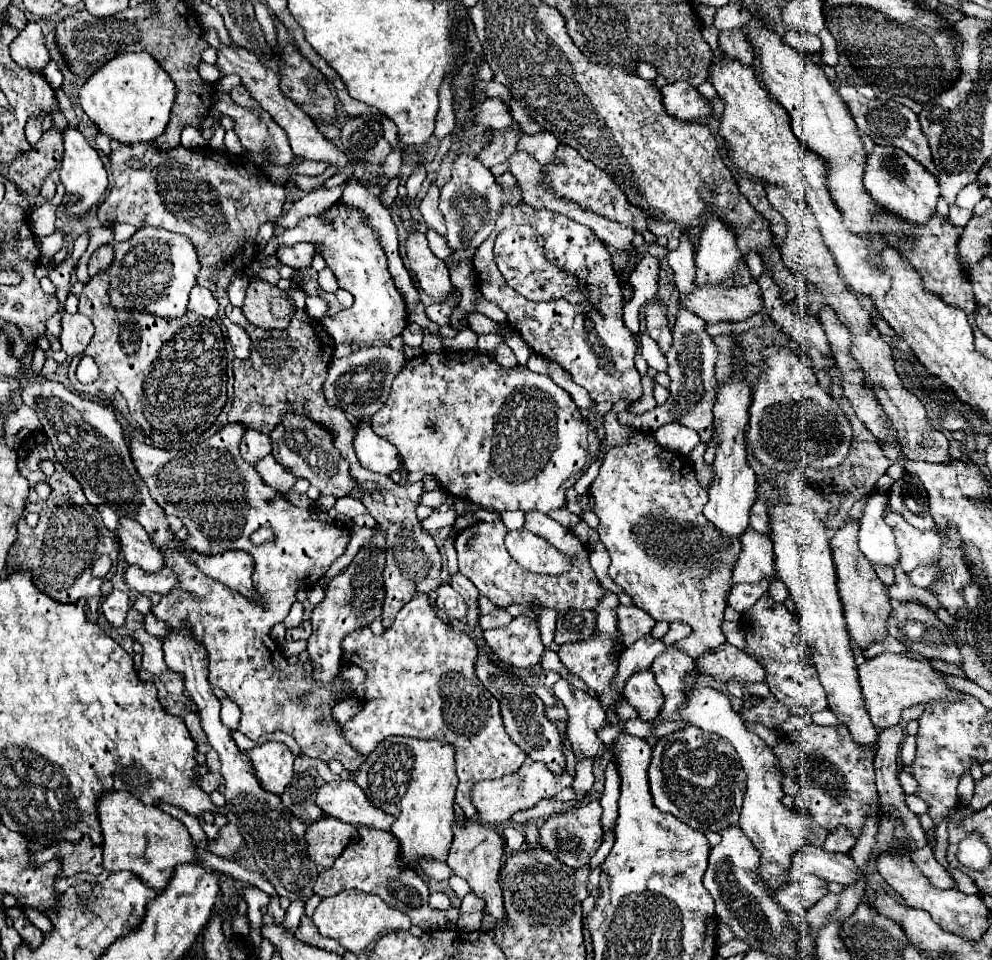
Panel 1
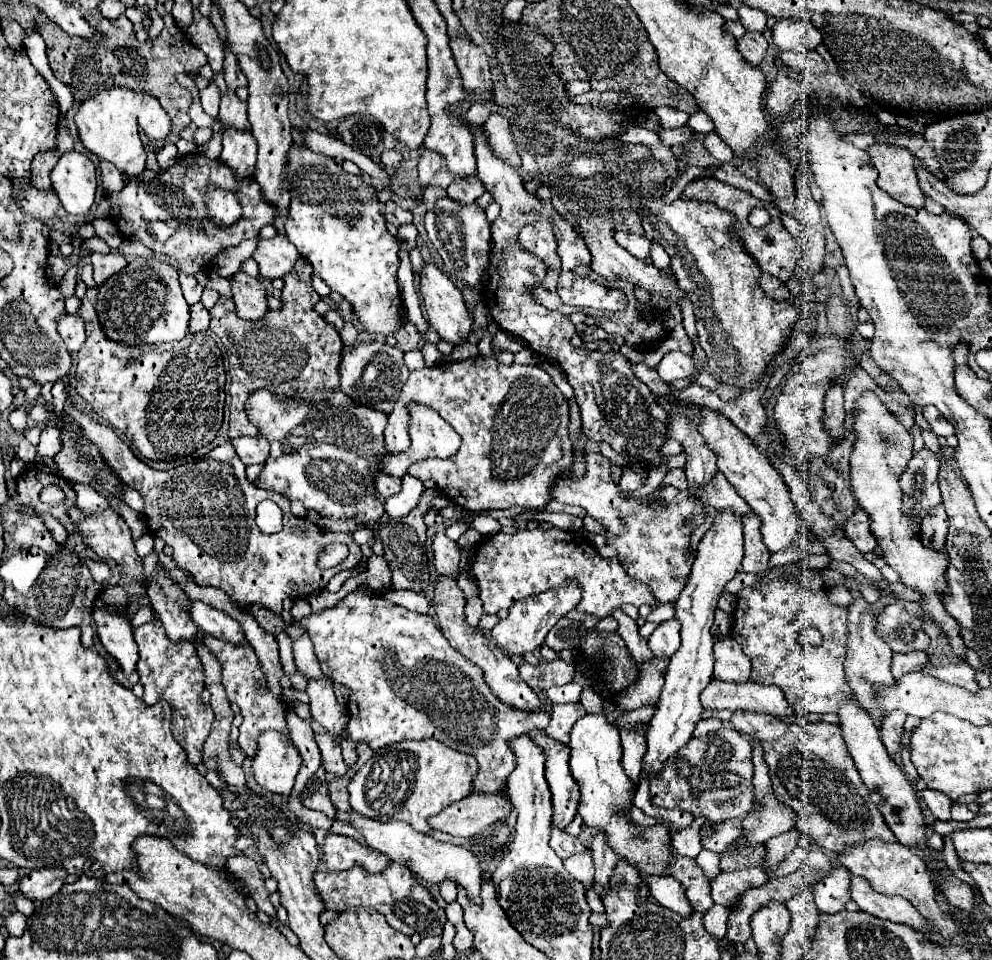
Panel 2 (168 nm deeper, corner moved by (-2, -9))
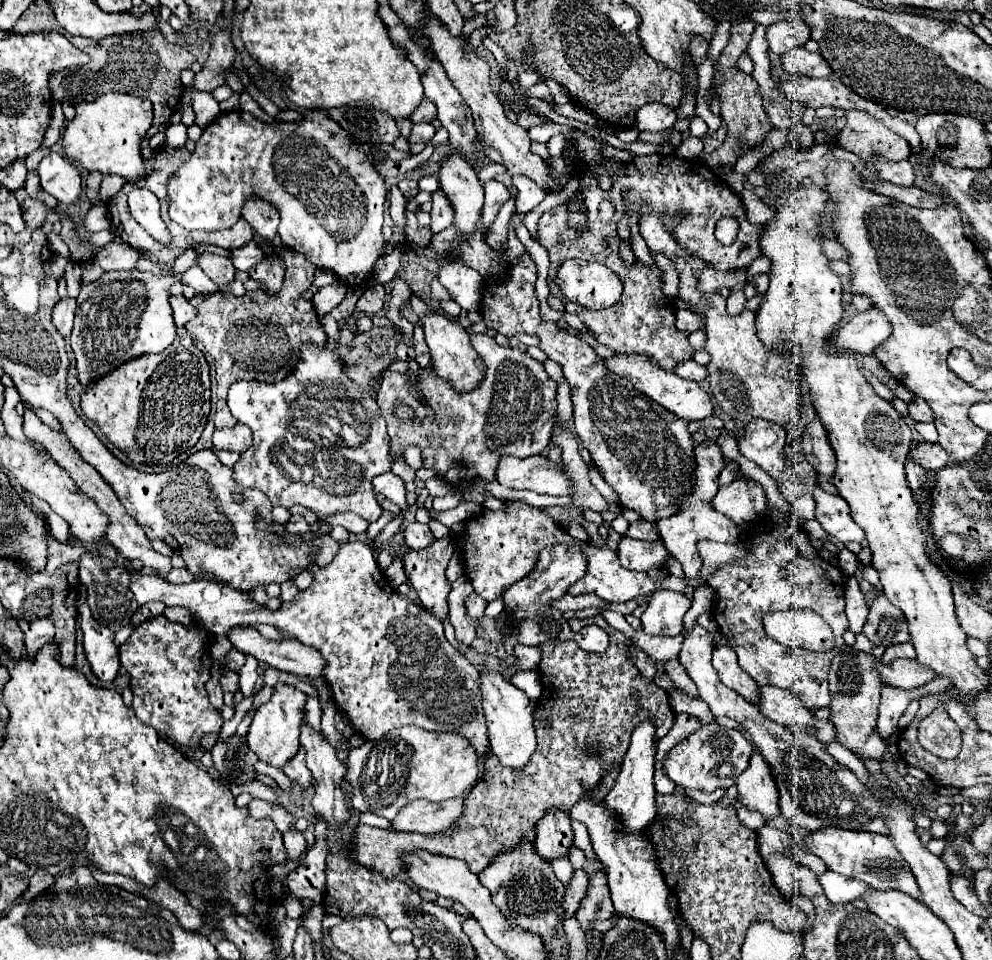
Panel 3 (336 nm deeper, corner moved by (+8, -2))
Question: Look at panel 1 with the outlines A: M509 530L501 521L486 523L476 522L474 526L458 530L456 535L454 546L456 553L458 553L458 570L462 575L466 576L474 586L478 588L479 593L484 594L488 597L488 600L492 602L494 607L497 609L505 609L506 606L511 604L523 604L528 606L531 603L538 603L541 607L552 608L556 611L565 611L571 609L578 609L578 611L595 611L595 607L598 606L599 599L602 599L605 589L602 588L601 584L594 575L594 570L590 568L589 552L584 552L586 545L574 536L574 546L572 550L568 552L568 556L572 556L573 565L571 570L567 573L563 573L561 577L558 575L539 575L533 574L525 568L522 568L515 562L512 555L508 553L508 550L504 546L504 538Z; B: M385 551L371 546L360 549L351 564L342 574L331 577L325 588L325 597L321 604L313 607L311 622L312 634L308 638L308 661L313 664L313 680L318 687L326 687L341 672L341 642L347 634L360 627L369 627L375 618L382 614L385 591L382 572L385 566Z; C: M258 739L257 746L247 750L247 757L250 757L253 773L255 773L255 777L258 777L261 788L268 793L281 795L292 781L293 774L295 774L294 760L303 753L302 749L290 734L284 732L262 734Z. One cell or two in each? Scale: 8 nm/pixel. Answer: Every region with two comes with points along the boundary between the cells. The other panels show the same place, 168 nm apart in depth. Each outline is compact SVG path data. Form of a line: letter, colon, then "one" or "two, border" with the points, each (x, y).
A: one
B: one
C: two, border (257, 745), (270, 740), (282, 741), (295, 758)

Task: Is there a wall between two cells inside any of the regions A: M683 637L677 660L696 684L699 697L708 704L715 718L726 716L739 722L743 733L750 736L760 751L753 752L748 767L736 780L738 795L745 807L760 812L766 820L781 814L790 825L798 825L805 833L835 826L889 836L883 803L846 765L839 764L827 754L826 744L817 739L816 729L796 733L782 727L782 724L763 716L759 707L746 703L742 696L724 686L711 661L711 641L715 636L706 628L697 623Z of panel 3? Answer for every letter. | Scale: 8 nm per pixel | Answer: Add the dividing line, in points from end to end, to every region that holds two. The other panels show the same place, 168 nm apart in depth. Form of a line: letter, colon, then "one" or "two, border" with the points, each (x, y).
A: two, border (760, 752), (762, 759), (770, 768), (778, 794), (777, 806), (781, 813)

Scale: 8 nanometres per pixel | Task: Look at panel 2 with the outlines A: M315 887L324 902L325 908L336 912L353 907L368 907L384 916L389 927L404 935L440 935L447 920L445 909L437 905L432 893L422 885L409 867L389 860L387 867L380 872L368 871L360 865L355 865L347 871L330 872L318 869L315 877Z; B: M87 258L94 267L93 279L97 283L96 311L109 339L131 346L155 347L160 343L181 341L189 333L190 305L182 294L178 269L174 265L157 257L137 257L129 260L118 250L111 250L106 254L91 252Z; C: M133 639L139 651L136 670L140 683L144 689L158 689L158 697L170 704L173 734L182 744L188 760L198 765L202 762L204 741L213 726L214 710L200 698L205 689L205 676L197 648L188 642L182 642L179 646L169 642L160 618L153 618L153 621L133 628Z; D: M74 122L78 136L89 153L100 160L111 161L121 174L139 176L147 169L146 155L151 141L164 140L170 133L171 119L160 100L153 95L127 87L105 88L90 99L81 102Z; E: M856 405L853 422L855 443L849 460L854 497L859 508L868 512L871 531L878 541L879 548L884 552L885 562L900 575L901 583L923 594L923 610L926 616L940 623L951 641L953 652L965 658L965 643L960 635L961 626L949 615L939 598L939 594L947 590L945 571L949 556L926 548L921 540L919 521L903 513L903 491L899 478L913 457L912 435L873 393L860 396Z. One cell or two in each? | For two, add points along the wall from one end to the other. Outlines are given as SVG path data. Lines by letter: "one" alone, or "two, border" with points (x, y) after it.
A: one
B: two, border (129, 260), (120, 270), (97, 286)
C: one
D: one
E: one

